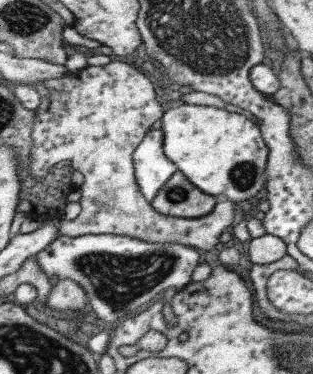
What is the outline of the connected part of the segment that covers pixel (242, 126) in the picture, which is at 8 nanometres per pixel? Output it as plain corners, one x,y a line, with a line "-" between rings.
182,104
167,110
160,125
164,133
163,153
176,165
177,171
187,173
191,183
199,187
202,193
217,198
226,198
236,203
257,194
266,182
266,161
268,147
265,145
259,126
243,114
227,112
223,108
193,104

